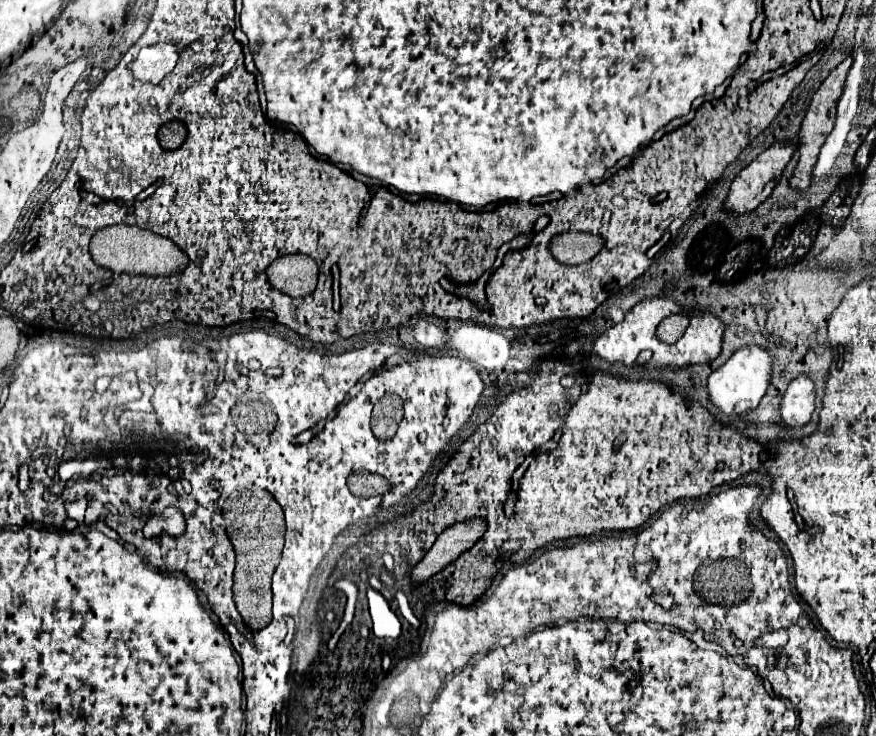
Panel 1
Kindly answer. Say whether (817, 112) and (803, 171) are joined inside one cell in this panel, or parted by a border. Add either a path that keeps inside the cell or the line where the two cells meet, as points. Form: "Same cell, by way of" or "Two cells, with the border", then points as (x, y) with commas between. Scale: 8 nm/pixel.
Same cell, by way of (810, 140)

